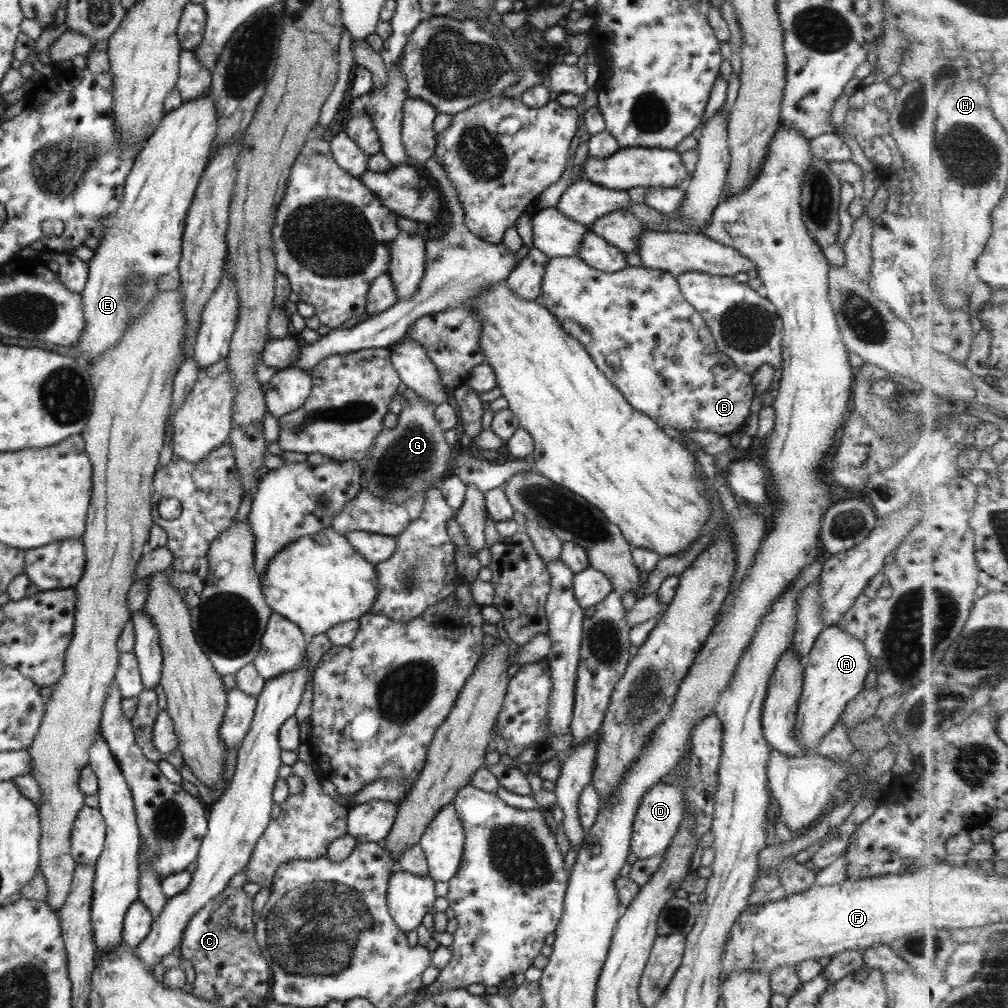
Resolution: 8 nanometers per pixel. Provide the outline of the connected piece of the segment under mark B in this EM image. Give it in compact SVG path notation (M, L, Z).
M578 255L570 257L551 258L545 267L541 281L540 294L543 297L543 306L558 320L563 331L571 338L574 338L591 357L593 364L599 369L599 372L611 381L611 384L622 394L623 399L636 412L649 416L659 429L668 426L678 431L701 431L704 433L716 433L729 436L732 432L742 431L742 425L750 414L749 406L753 398L751 388L751 376L741 372L728 356L719 352L714 345L708 326L703 322L702 316L699 316L695 309L687 304L687 301L681 296L680 288L677 286L676 277L671 276L663 270L645 268L643 266L625 267L617 272L601 272L587 266Z

